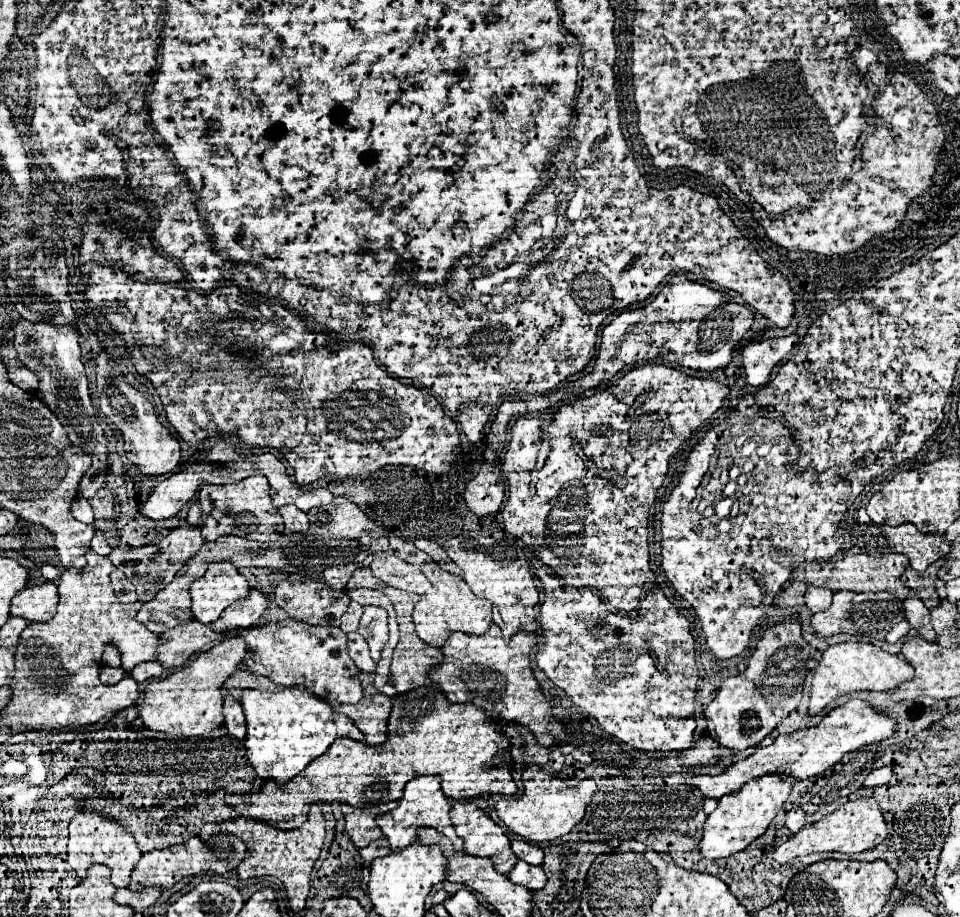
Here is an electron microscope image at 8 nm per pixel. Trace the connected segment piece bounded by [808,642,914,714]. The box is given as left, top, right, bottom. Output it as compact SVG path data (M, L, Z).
M842 642L830 646L814 672L810 692L810 714L822 712L834 698L856 690L894 690L902 682L914 676L914 668L902 658L902 654L888 654L882 648L868 642Z

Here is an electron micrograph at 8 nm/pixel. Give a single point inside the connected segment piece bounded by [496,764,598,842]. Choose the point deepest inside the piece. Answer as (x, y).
(548, 809)

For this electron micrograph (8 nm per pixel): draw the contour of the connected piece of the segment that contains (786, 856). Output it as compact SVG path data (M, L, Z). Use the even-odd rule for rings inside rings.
M858 798L854 802L846 802L832 814L826 814L822 820L818 820L810 826L804 826L798 834L790 836L784 844L780 844L774 850L774 860L780 864L786 864L788 860L796 858L796 856L804 856L810 852L828 852L828 850L856 854L856 852L864 852L868 848L878 846L886 838L886 834L888 834L886 822L882 818L882 810L876 804L876 800L874 798Z

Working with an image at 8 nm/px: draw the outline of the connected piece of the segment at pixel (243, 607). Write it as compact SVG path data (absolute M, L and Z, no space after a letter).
M252 590L250 598L232 602L222 614L220 618L212 624L212 628L216 632L228 630L228 628L248 628L254 626L258 622L258 618L264 614L264 610L268 608L268 596L260 590Z

